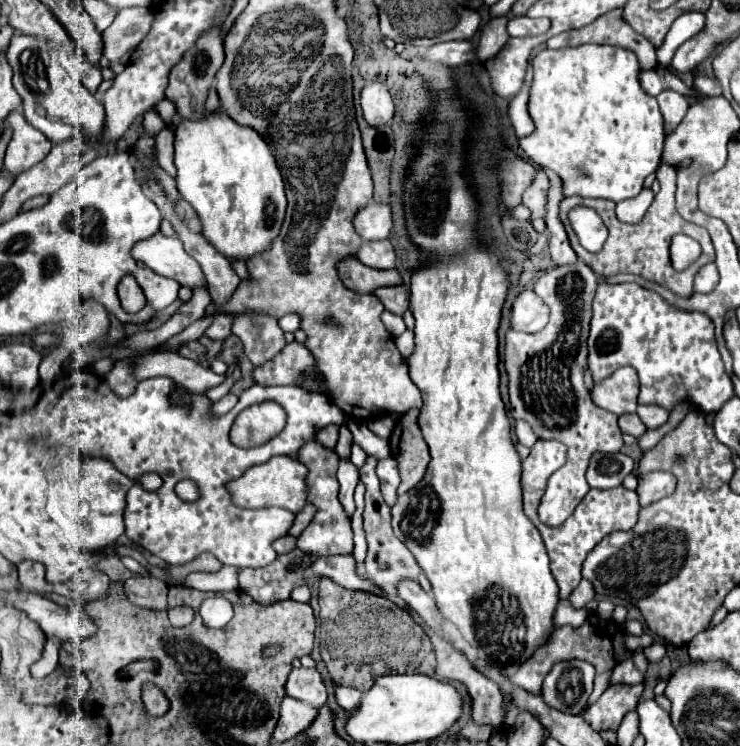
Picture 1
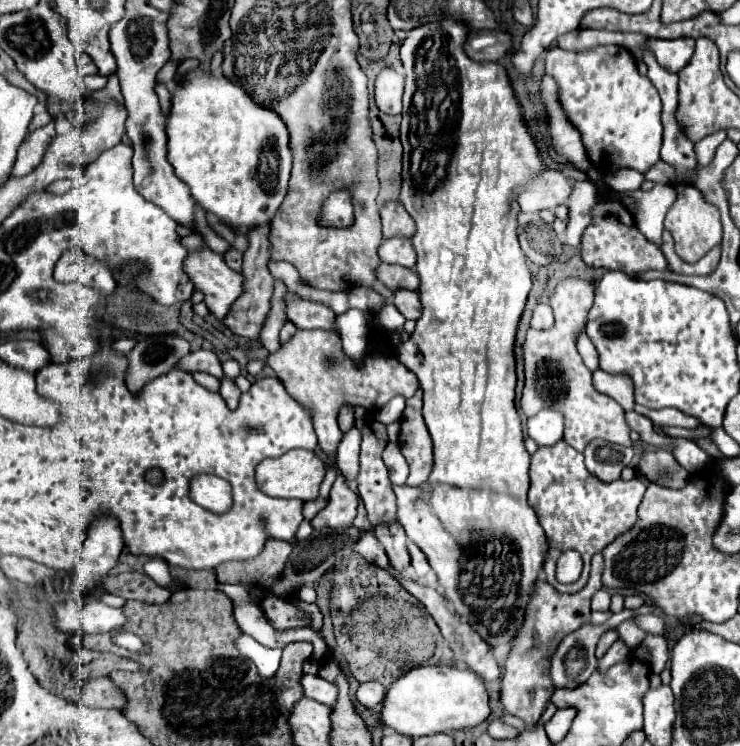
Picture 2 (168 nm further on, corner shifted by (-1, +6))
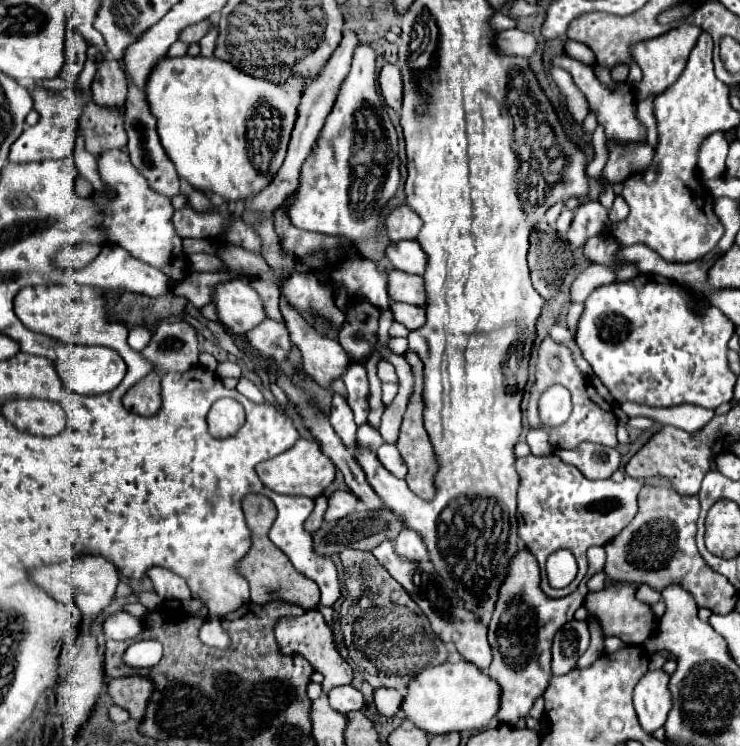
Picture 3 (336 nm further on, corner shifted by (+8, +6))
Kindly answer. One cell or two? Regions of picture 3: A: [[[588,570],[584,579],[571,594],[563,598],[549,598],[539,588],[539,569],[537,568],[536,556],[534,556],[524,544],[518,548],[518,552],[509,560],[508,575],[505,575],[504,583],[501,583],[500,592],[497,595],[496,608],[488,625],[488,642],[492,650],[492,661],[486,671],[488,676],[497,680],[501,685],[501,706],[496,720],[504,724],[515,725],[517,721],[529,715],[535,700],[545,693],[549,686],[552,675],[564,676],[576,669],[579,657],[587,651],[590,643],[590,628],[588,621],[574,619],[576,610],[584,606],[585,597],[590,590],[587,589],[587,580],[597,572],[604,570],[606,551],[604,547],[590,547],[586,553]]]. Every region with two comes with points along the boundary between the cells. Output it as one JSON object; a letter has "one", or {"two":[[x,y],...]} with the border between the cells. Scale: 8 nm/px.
{"A":{"two":[[573,619],[569,619],[552,637],[550,646],[552,674]]}}

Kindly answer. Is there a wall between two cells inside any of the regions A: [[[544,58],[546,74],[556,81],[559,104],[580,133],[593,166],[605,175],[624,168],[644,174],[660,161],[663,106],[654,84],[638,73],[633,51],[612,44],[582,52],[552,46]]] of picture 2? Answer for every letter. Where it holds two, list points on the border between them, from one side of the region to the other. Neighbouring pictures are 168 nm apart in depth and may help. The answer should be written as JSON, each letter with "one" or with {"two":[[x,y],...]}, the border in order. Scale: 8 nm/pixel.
{"A":"one"}

